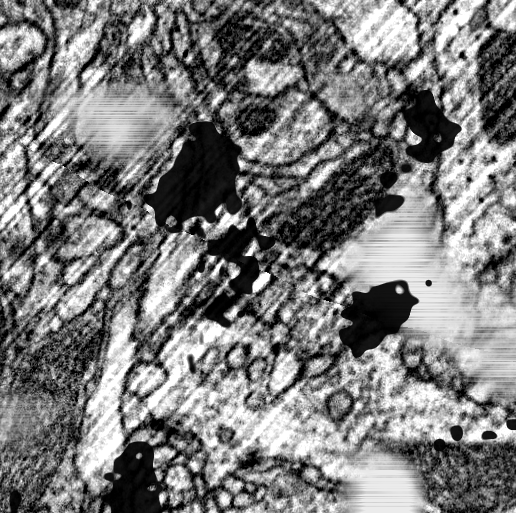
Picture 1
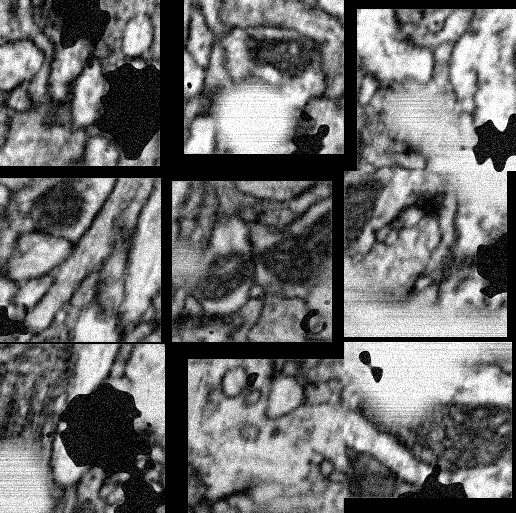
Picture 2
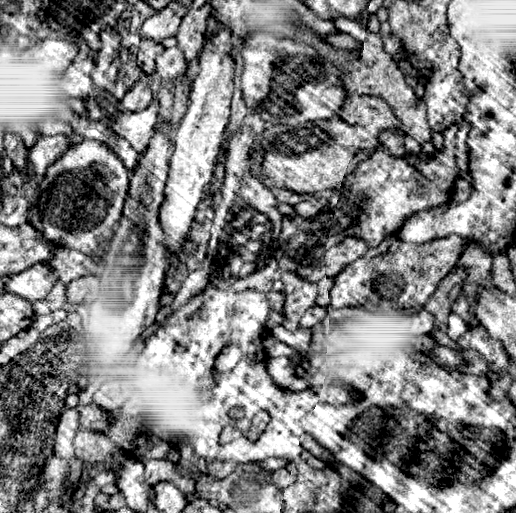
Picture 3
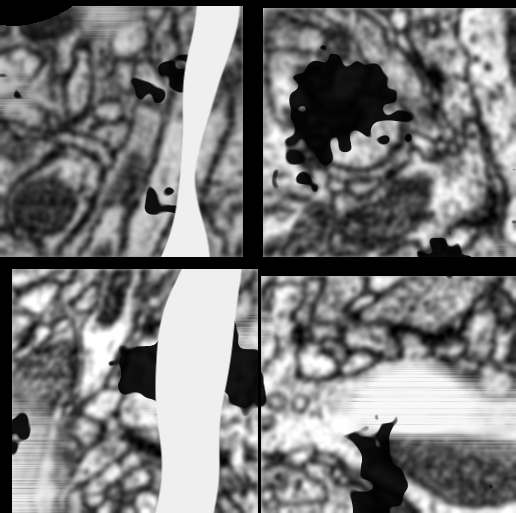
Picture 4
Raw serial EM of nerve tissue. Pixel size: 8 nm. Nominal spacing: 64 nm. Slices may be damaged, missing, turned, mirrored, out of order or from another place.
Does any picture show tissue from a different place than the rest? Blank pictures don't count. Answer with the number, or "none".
none

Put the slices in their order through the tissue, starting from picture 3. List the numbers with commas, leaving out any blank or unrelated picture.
3, 4, 2, 1

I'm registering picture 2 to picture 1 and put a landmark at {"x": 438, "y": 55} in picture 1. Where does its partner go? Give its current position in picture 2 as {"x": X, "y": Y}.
{"x": 455, "y": 88}

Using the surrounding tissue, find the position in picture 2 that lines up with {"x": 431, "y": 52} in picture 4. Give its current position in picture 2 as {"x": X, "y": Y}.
{"x": 423, "y": 89}

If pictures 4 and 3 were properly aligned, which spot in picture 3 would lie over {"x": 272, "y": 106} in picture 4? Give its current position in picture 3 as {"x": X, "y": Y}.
{"x": 235, "y": 94}

